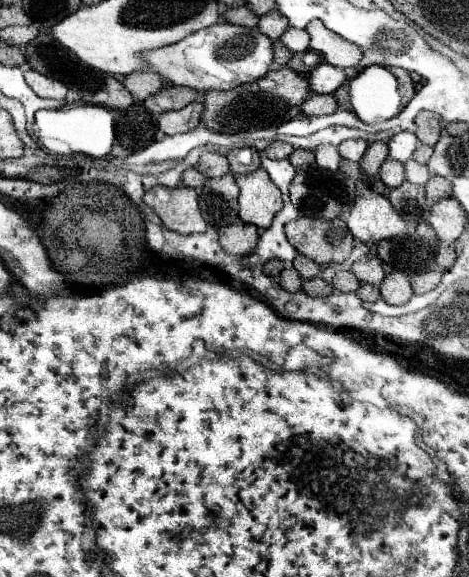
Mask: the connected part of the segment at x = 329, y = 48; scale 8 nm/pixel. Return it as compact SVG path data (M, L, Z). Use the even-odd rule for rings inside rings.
M319 19L311 21L307 25L307 33L311 35L309 49L323 55L323 59L335 67L357 67L363 59L363 49L355 43L349 43L341 35L327 29Z

